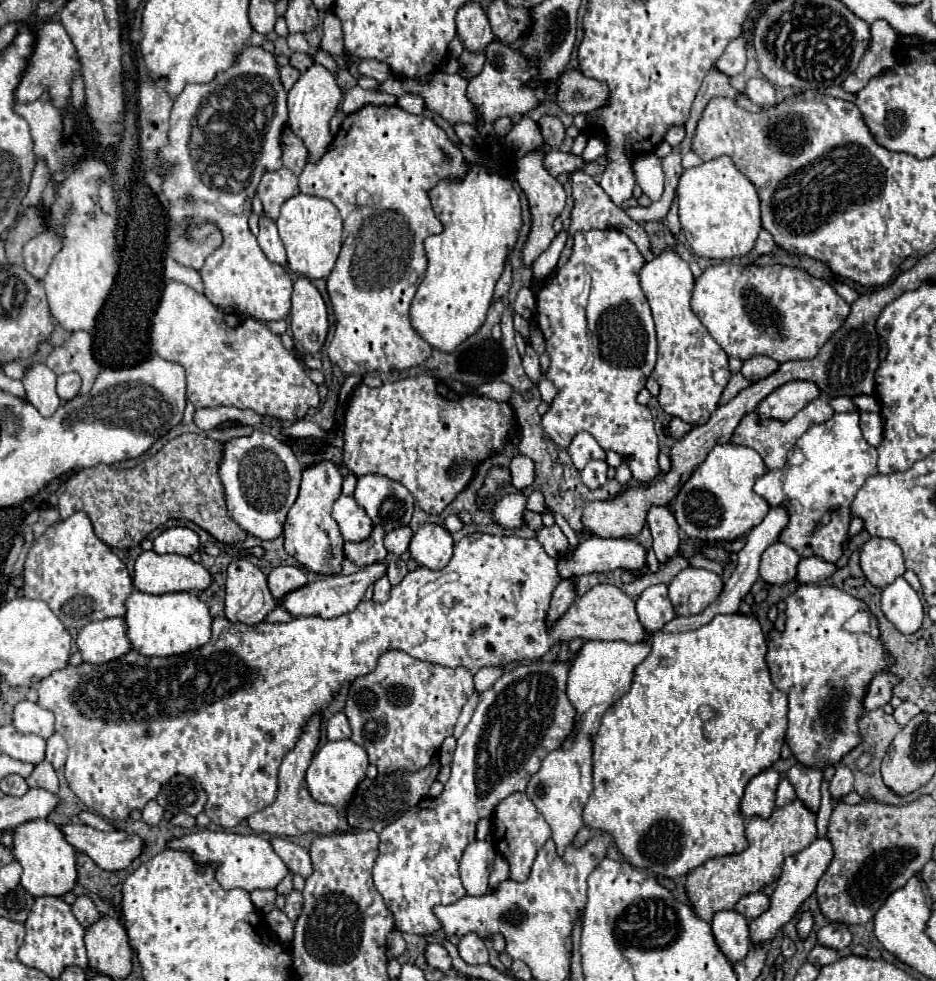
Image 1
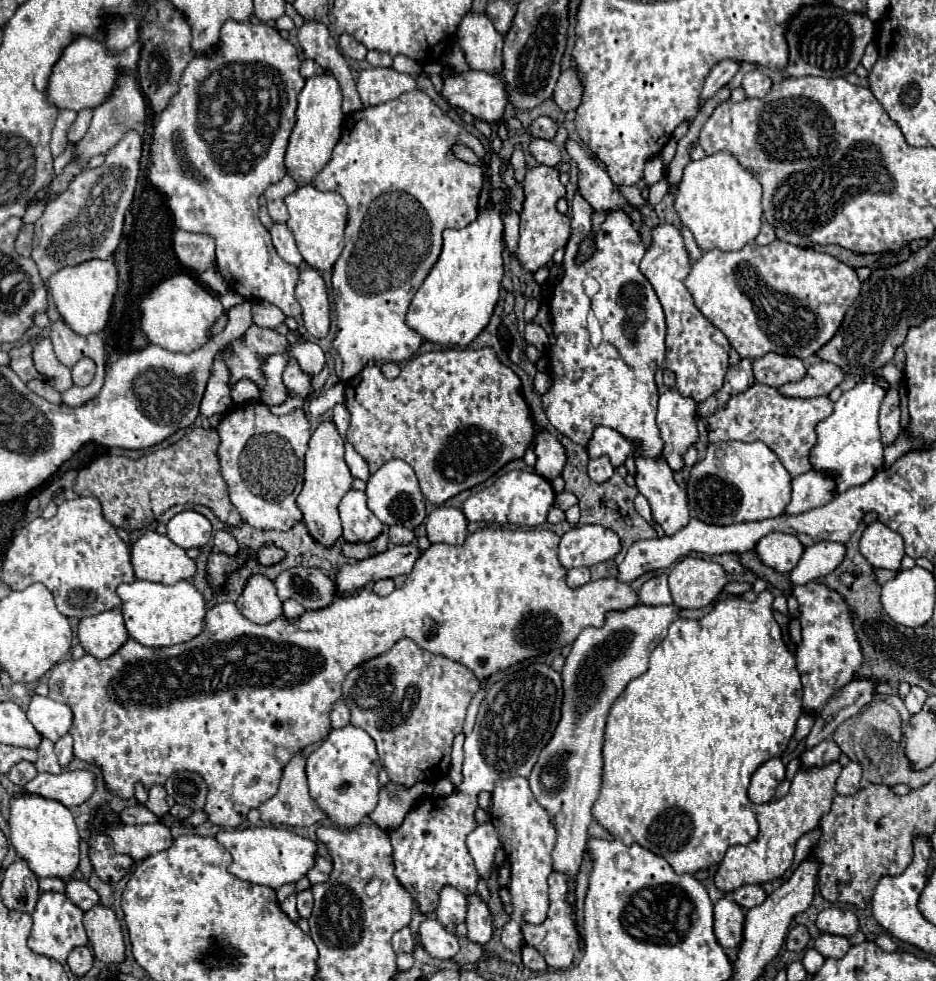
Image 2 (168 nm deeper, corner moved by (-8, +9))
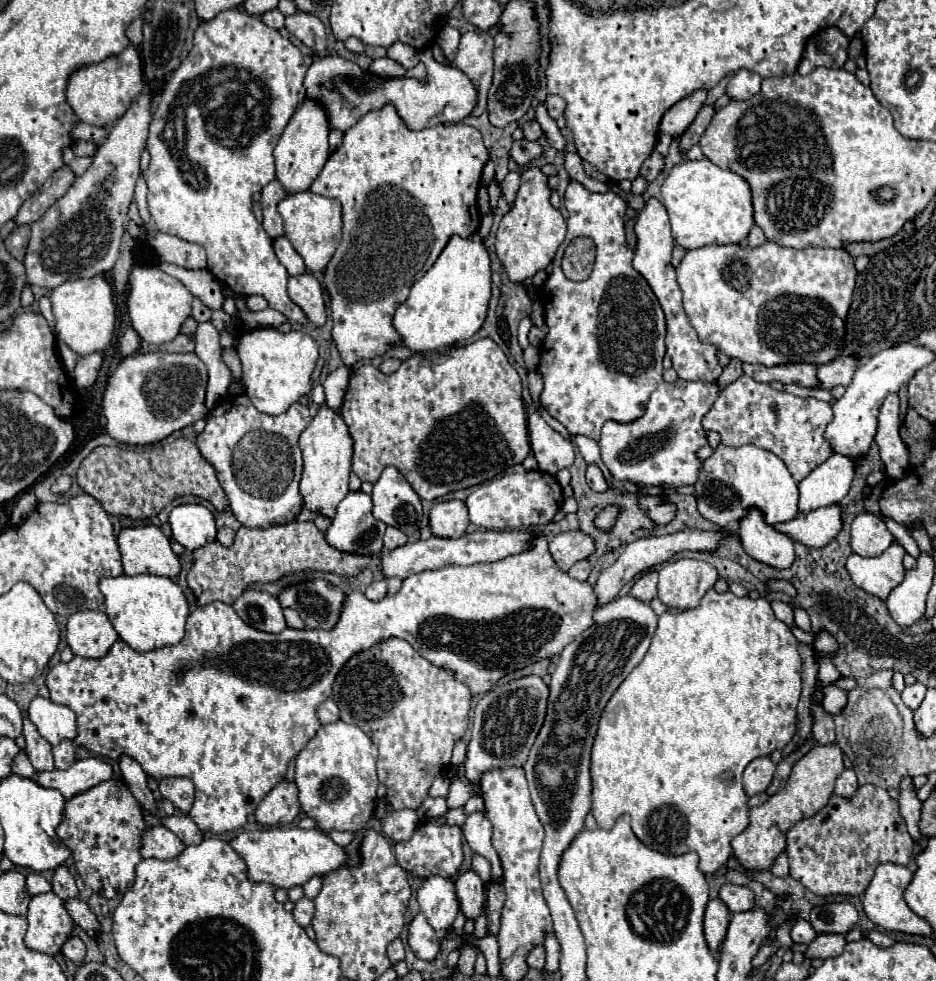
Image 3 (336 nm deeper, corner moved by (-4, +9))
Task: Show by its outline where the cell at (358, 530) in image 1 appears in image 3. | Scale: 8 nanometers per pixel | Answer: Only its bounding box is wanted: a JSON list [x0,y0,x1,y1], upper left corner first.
[326,491,386,555]

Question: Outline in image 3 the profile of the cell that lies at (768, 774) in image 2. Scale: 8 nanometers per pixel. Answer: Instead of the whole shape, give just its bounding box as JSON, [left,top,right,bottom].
[744,757,776,797]

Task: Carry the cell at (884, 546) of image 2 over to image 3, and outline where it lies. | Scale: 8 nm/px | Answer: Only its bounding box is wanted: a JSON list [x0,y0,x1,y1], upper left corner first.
[850,513,892,557]

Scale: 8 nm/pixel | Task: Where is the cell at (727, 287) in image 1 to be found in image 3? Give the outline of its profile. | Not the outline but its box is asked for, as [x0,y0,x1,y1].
[676,241,856,367]

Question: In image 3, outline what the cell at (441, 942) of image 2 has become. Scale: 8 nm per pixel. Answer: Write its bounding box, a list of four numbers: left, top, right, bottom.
[408,913,440,961]

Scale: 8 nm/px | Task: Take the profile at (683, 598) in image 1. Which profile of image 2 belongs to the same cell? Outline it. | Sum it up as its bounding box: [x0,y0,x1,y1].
[668,557,728,609]

